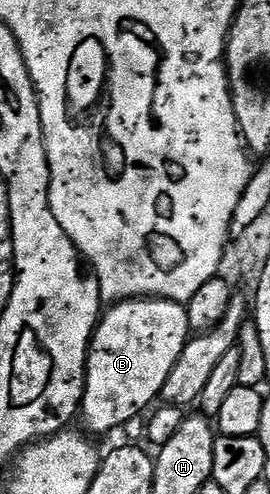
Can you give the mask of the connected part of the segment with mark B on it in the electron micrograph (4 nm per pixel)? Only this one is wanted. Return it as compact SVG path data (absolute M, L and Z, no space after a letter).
M159 299L117 301L109 309L112 310L109 313L107 310L101 316L96 332L92 334L88 368L84 374L82 418L84 417L85 425L83 428L89 434L108 433L111 429L134 420L152 400L157 400L170 371L174 371L174 363L178 363L178 355L182 355L184 344L190 340L188 310L179 301Z

